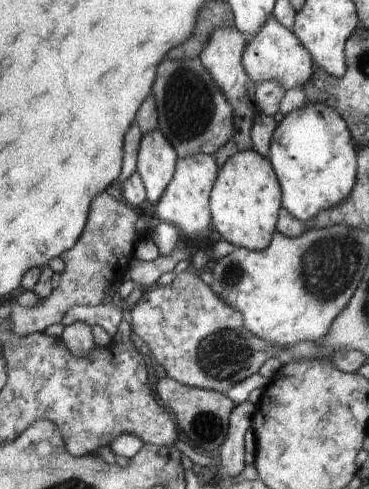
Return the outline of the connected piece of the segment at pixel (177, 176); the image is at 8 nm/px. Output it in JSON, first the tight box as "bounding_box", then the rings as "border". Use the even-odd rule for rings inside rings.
{"bounding_box":[156,153,219,242],"border":[[[205,153],[186,155],[177,161],[172,181],[165,193],[162,194],[162,203],[158,203],[156,216],[160,222],[172,223],[180,231],[182,239],[187,242],[195,241],[206,236],[212,226],[209,197],[219,167],[216,165],[214,156]]]}

